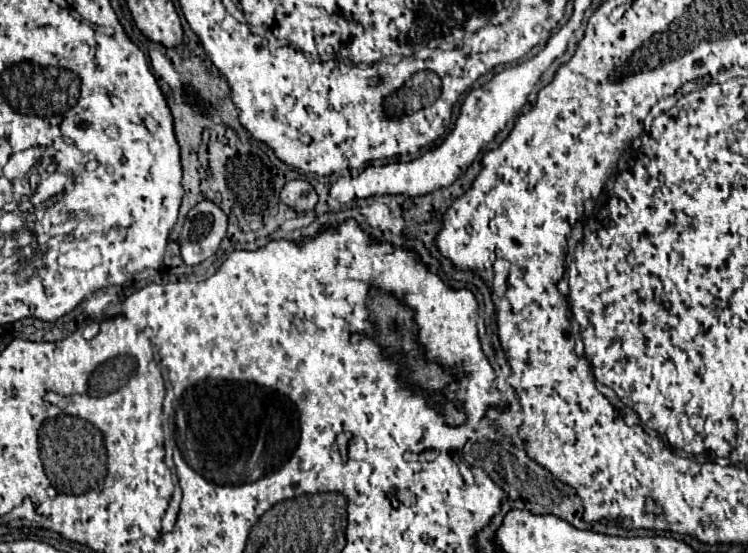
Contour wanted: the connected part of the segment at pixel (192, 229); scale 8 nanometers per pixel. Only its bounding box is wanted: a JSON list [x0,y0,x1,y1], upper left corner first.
[180,200,228,266]

